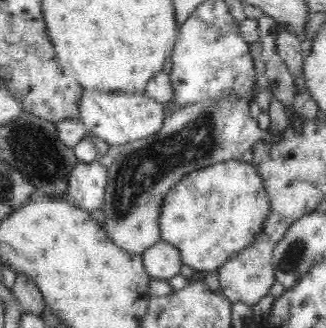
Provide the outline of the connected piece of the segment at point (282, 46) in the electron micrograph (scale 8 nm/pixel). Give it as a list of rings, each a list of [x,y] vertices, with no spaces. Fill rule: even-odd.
[[[283,24],[279,25],[279,32],[276,36],[277,54],[287,65],[296,88],[302,90],[306,84],[303,68],[304,58],[301,55],[301,48],[299,47],[301,46],[302,36],[289,31],[287,27],[283,27]]]

